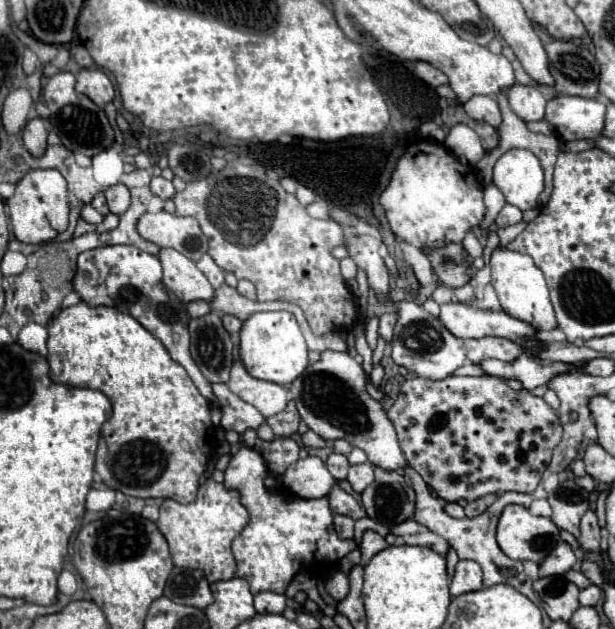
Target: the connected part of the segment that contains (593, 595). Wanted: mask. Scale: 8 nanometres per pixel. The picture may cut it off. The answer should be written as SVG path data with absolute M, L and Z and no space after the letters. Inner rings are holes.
M589 585L587 589L583 589L581 591L581 595L579 595L579 601L581 601L581 605L595 605L597 601L599 601L599 587L597 585Z

